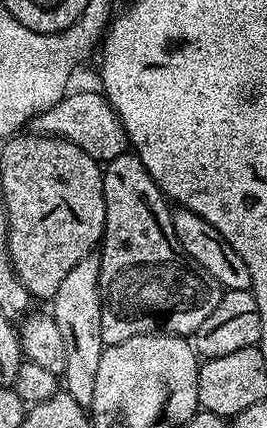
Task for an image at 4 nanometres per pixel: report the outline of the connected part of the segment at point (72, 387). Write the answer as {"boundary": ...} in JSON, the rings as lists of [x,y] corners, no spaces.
{"boundary":[[[94,253],[83,257],[79,265],[74,265],[67,278],[59,284],[59,289],[51,300],[51,314],[55,325],[59,325],[59,334],[63,336],[63,345],[67,349],[67,365],[61,376],[64,390],[73,400],[80,403],[83,408],[90,408],[94,401],[96,372],[99,370],[99,357],[103,350],[101,342],[101,286],[99,285],[99,273],[101,272],[101,256]]]}

